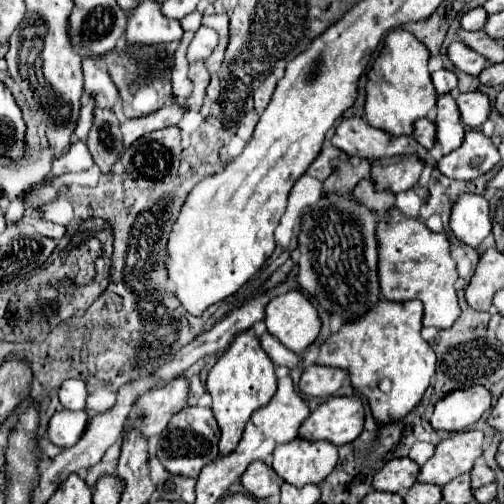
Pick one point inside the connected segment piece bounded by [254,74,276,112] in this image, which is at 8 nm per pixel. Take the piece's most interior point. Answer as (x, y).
(262, 96)

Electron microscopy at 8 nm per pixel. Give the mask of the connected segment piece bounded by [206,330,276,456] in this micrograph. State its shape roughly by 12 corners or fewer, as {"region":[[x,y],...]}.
{"region":[[254,330],[232,340],[206,388],[222,430],[238,446],[252,412],[276,392],[274,364]]}

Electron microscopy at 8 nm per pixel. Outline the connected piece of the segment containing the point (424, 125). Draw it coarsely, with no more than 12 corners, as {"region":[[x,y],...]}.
{"region":[[432,118],[416,120],[412,138],[424,146],[434,148],[436,126]]}

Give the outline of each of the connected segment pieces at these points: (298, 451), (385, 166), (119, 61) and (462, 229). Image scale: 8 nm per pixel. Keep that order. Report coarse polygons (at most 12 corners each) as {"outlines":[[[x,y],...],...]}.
{"outlines":[[[324,440],[280,444],[274,470],[302,488],[320,484],[338,448]],[[418,158],[372,160],[376,190],[410,190],[424,168]],[[178,42],[122,46],[106,64],[126,118],[160,110]],[[462,194],[450,228],[478,250],[492,232],[488,200]]]}

